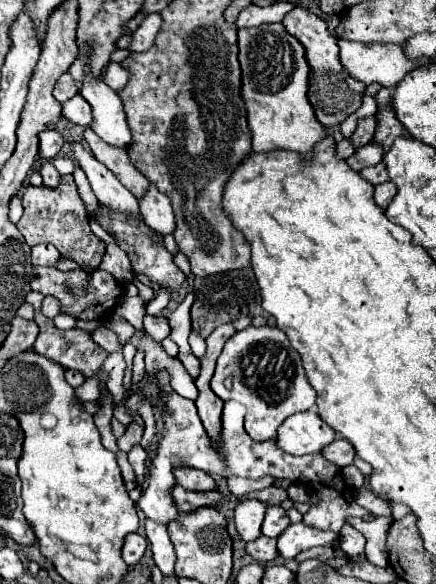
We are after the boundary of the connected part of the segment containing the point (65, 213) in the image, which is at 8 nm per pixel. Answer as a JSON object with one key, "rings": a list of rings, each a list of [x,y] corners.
{"rings":[[[62,176],[58,188],[50,190],[46,186],[34,188],[28,186],[22,194],[22,204],[24,204],[24,216],[18,222],[18,230],[22,232],[24,240],[30,246],[48,242],[58,248],[58,252],[64,258],[70,258],[78,264],[86,264],[92,270],[102,262],[106,254],[106,242],[102,242],[88,224],[88,214],[84,208],[84,202],[78,194],[78,188],[74,184],[72,176]]]}

